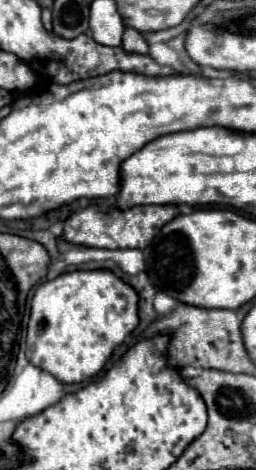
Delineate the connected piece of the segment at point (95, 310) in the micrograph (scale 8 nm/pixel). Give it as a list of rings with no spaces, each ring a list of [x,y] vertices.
[[[74,270],[38,286],[26,330],[26,358],[60,382],[80,384],[96,376],[112,350],[140,324],[138,292],[112,270]]]

